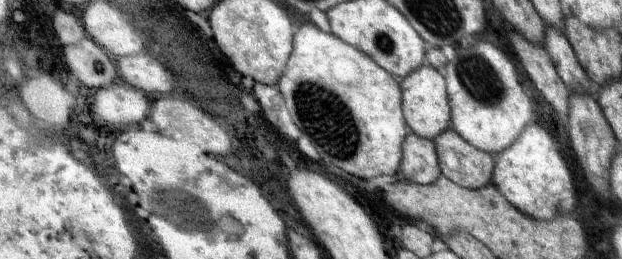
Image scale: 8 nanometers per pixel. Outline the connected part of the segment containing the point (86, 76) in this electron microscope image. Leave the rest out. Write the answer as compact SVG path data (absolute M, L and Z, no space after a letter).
M84 38L78 46L64 48L66 66L70 72L88 88L104 88L110 86L116 78L116 68L108 54L94 44L92 40Z

